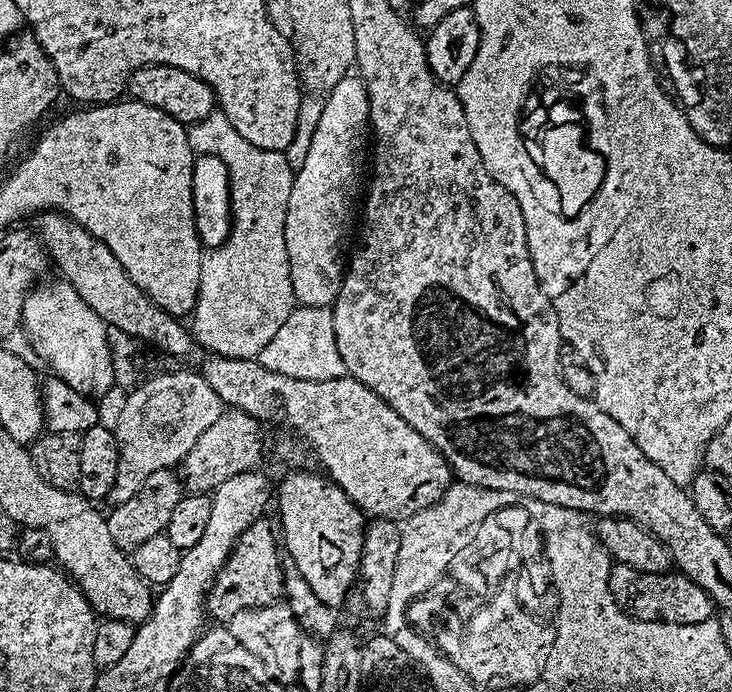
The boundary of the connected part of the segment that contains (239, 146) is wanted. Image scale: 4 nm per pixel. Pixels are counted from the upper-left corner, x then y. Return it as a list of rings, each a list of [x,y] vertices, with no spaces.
[[[219,110],[198,122],[187,125],[188,141],[193,153],[201,156],[216,156],[227,166],[232,195],[232,229],[228,240],[220,247],[205,251],[200,258],[200,289],[194,315],[191,317],[190,331],[199,347],[209,353],[226,358],[250,360],[259,357],[262,346],[278,334],[282,322],[290,318],[294,307],[292,283],[290,282],[290,262],[286,254],[286,214],[290,202],[294,169],[282,152],[262,150],[250,146],[238,130]]]

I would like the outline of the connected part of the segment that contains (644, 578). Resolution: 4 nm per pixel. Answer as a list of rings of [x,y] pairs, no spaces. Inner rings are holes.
[[[613,563],[608,585],[617,606],[635,620],[694,626],[698,622],[711,620],[714,616],[714,605],[706,590],[676,570],[646,574],[625,564]]]

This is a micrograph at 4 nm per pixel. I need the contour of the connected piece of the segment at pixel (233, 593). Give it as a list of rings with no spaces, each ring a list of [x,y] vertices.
[[[261,518],[251,524],[232,548],[224,569],[216,576],[206,597],[206,612],[213,621],[227,622],[234,614],[242,614],[242,610],[261,608],[277,603],[284,594],[284,575],[282,574],[282,544],[278,539],[277,529],[268,521]]]

